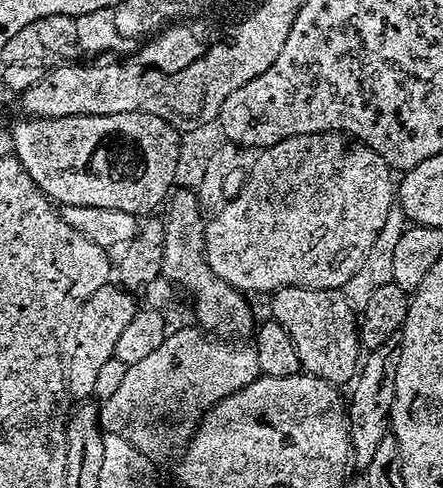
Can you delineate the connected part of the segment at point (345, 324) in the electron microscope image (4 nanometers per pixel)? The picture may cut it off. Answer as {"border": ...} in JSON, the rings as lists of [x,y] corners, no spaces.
{"border":[[[290,286],[274,291],[269,298],[270,317],[280,322],[293,336],[303,370],[336,384],[350,383],[361,369],[361,318],[351,307],[352,299],[347,299],[343,293],[342,289],[314,290]]]}

